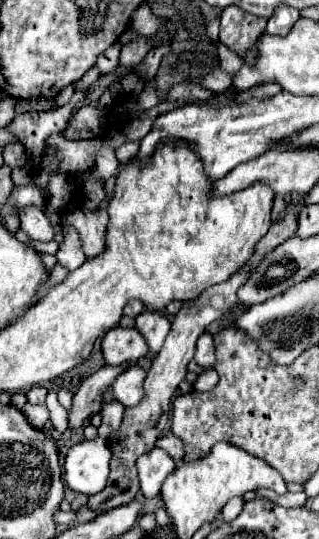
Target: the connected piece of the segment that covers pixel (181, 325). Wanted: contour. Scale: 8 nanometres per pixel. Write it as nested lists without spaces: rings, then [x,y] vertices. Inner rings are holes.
[[[289,204],[287,210],[285,210],[285,216],[283,220],[277,220],[269,232],[263,236],[263,240],[259,240],[251,260],[239,270],[235,272],[229,280],[221,282],[221,284],[215,284],[211,288],[207,288],[203,292],[203,296],[195,298],[195,300],[189,300],[189,302],[183,302],[183,308],[179,310],[179,314],[175,316],[173,324],[171,324],[171,332],[167,334],[165,342],[163,342],[163,348],[159,350],[159,354],[153,358],[153,364],[147,372],[147,378],[145,378],[145,394],[143,394],[143,400],[137,404],[137,406],[131,406],[131,408],[125,408],[125,414],[123,414],[123,422],[117,430],[117,442],[111,442],[111,474],[109,474],[109,480],[107,480],[107,486],[103,488],[103,492],[97,492],[95,496],[89,496],[87,500],[87,508],[95,510],[95,512],[107,512],[107,510],[113,510],[117,506],[123,506],[123,504],[129,504],[131,500],[135,500],[137,492],[139,492],[139,480],[137,480],[137,468],[135,468],[135,462],[137,458],[143,454],[143,452],[149,452],[151,448],[155,448],[155,442],[157,438],[163,434],[167,422],[169,422],[169,414],[171,414],[171,400],[175,398],[175,392],[177,392],[177,386],[179,382],[185,378],[187,374],[187,364],[193,360],[193,354],[195,354],[195,342],[199,338],[199,334],[205,332],[205,328],[219,320],[221,316],[225,316],[233,306],[237,306],[237,290],[239,290],[239,284],[243,284],[243,280],[247,280],[247,276],[251,276],[251,266],[259,264],[259,260],[263,260],[263,256],[267,252],[271,252],[273,248],[277,248],[283,240],[291,238],[295,234],[295,228],[297,228],[297,216],[299,216],[299,210],[301,206],[293,206]]]

